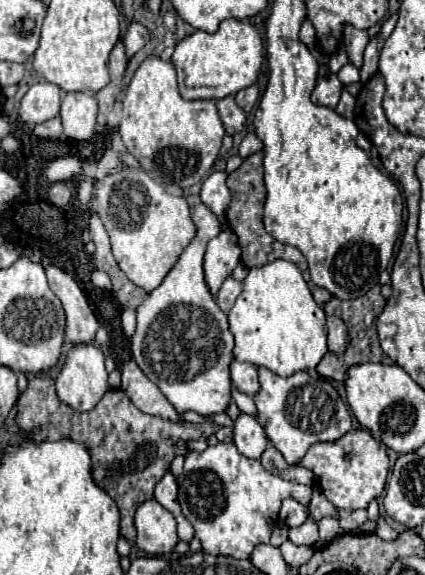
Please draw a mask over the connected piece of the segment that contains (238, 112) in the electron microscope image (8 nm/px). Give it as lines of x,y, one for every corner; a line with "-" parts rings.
224,97
220,101
216,101
216,107
218,107
218,115
222,119
222,125
226,129
228,135
234,135
238,131
244,129
244,123
246,123
246,115
244,111
236,105
234,97

